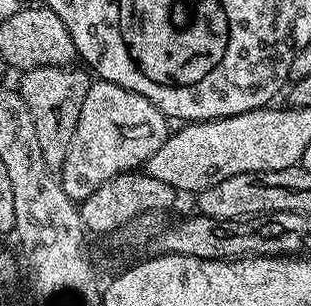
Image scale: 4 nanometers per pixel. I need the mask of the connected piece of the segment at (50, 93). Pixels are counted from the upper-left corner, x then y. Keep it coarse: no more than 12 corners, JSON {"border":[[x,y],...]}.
{"border":[[40,65],[20,74],[39,148],[67,159],[91,77]]}

